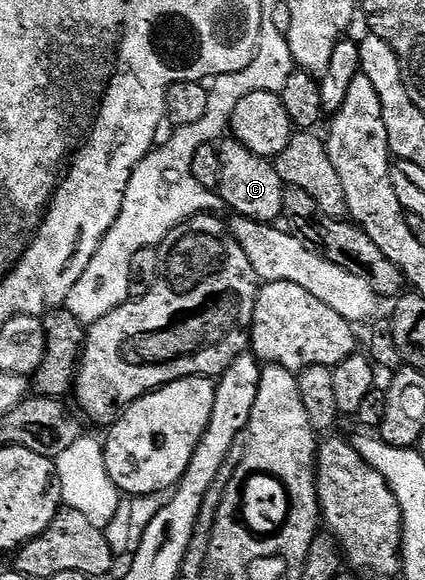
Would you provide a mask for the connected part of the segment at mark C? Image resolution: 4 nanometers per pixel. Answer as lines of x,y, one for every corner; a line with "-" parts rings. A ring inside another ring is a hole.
229,136
220,143
221,151
221,184
219,198
234,211
234,215
250,218
266,224
276,223
285,213
283,196
287,189
282,182
276,165
268,158
255,156
255,152
247,149
242,142

